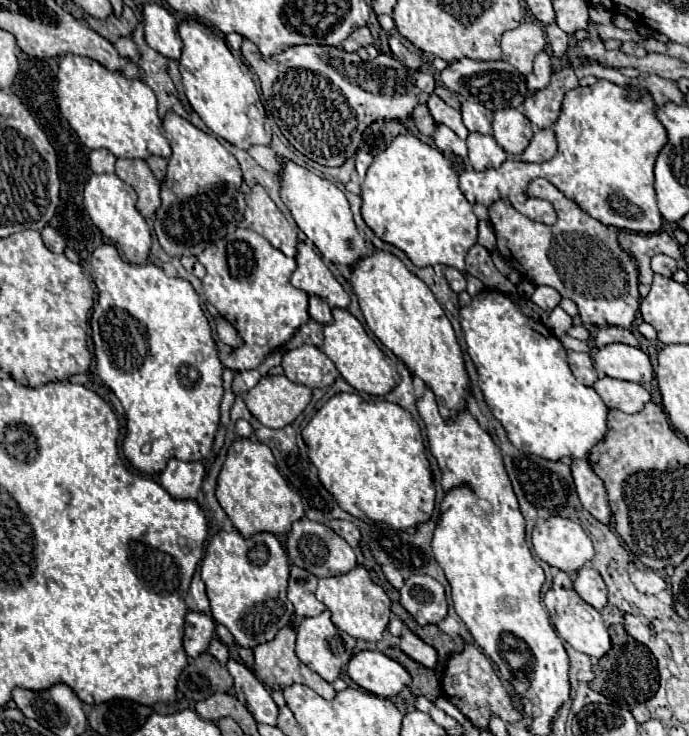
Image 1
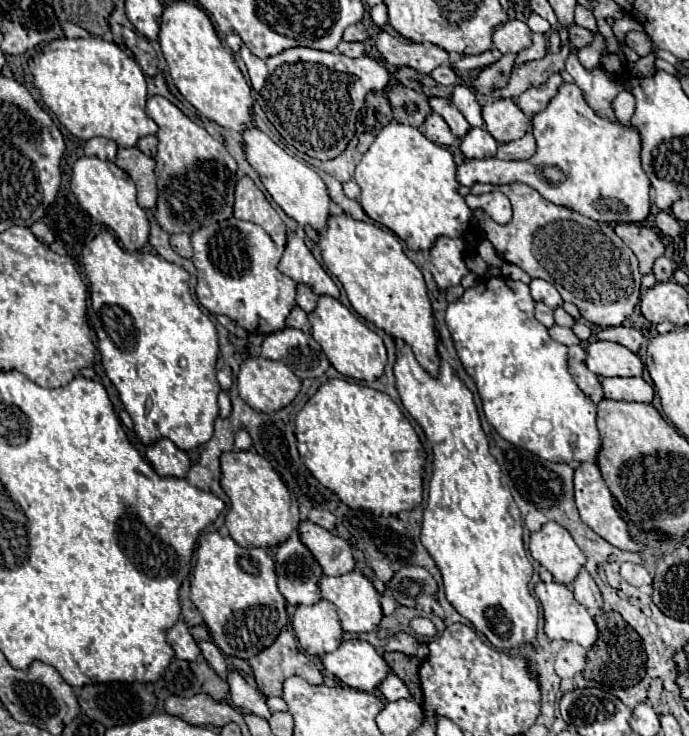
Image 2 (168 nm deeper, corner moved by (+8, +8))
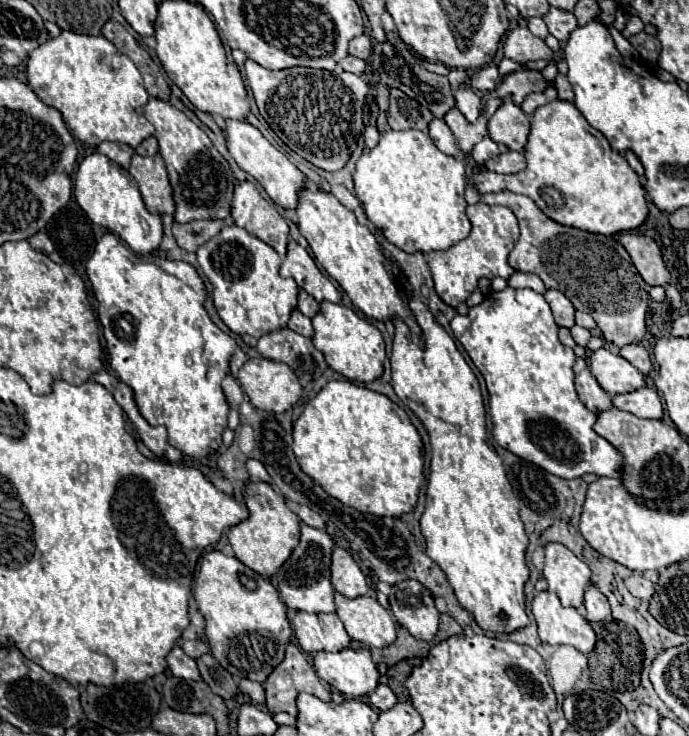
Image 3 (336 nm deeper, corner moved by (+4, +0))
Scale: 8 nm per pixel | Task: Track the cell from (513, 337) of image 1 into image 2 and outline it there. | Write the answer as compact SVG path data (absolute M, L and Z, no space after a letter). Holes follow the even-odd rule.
M511 278L479 280L477 286L447 306L445 322L455 342L455 350L479 388L487 422L507 442L525 448L547 462L595 462L601 450L601 436L595 424L597 406L579 390L567 370L567 346L555 342L547 328L535 318L535 300L527 284Z

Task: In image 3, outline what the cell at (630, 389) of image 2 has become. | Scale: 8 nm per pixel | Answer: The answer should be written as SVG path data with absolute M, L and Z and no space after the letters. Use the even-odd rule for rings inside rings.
M643 386L639 390L633 390L627 394L615 394L613 406L619 410L625 410L625 412L631 412L639 418L661 418L663 416L663 406L661 406L659 394L649 386Z

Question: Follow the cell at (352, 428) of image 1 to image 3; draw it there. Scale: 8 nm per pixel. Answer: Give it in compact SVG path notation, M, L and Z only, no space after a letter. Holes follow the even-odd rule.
M333 380L305 404L305 410L293 428L293 440L293 452L299 466L303 464L303 472L311 476L329 496L337 498L345 506L365 514L391 518L397 518L415 508L419 500L419 488L425 480L421 454L423 442L405 410L387 396L367 390L365 386L357 386L355 382Z

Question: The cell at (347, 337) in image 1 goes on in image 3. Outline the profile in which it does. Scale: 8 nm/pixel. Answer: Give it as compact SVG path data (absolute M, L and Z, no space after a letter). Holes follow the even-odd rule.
M321 302L319 314L313 318L313 346L323 352L329 368L339 372L351 382L373 382L381 378L383 374L383 362L385 362L385 342L381 332L361 318L357 312L343 304L333 304L333 302Z

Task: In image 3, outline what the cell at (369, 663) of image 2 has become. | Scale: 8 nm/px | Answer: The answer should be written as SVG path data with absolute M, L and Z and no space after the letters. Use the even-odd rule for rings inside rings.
M345 648L335 654L317 652L315 670L319 678L349 698L369 696L379 684L379 670L367 648Z

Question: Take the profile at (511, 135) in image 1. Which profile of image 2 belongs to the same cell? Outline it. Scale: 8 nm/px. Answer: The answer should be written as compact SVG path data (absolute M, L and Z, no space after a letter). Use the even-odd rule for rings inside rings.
M499 98L495 102L487 102L483 106L483 120L487 124L489 134L499 144L521 138L529 128L527 116L511 98Z

